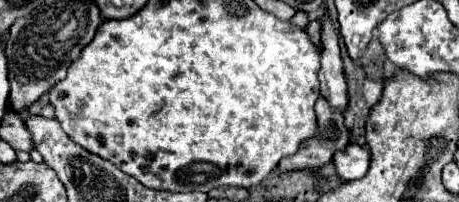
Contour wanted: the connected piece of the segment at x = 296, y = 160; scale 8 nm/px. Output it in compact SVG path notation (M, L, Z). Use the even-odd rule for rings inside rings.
M320 96L316 104L316 136L310 140L304 140L296 154L286 156L280 160L276 172L290 172L300 168L318 168L328 162L332 162L334 152L344 150L350 142L348 128L344 124L344 114L330 110L330 104L326 104L326 98Z

